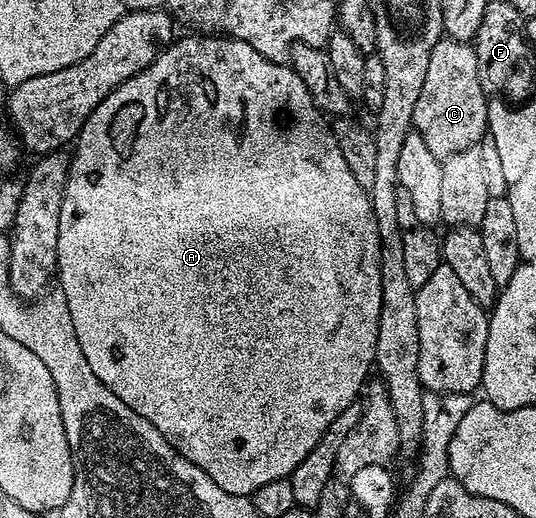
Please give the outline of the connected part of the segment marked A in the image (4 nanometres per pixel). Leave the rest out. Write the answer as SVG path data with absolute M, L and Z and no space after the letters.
M187 34L187 37L185 37L185 38L184 38L184 40L179 40L179 41L178 41L178 40L179 40L179 39L176 39L176 40L175 40L175 41L174 41L174 42L172 42L172 43L170 43L170 44L168 44L168 45L167 45L167 47L166 47L166 48L164 48L164 49L163 49L163 51L162 51L162 52L160 52L160 54L159 54L159 56L158 56L158 57L157 57L157 59L156 59L156 60L154 60L154 62L152 62L152 64L150 64L150 66L149 66L149 67L148 67L148 68L146 68L146 69L145 69L145 70L141 70L141 71L140 71L140 72L139 72L139 73L138 73L138 74L137 74L137 75L136 75L136 76L134 76L134 77L133 77L133 78L129 78L129 79L128 79L128 80L126 80L126 82L125 82L125 83L123 83L123 84L122 84L122 85L121 85L121 86L117 86L117 87L116 87L116 88L115 88L115 89L113 89L113 90L112 90L112 92L111 92L111 93L109 93L109 94L108 94L108 95L107 95L107 97L106 97L106 98L105 98L105 99L103 99L103 101L101 101L101 103L99 103L99 105L97 105L97 106L96 106L96 108L95 108L95 109L94 109L94 110L93 110L93 114L89 114L89 118L88 118L88 119L87 119L87 120L86 120L86 122L85 122L85 123L83 123L83 128L82 128L82 130L80 130L80 132L79 132L79 135L78 135L78 137L77 137L77 139L76 139L76 140L75 140L75 141L74 141L74 144L73 144L73 149L74 149L74 148L75 148L75 153L74 153L74 152L73 152L73 151L72 151L72 152L71 152L71 153L70 153L70 156L69 156L69 167L68 167L68 169L67 169L67 185L66 185L66 186L65 186L65 194L64 194L64 195L63 195L63 201L62 201L62 202L61 202L61 222L60 222L60 223L59 223L59 229L58 229L58 230L57 230L57 262L56 262L56 263L55 263L55 266L56 266L56 269L57 269L57 284L58 284L58 280L59 280L59 284L60 284L60 285L59 285L59 284L58 284L58 287L59 287L59 288L60 288L60 289L61 289L61 291L62 291L62 294L63 294L63 297L64 297L64 298L65 298L65 302L66 302L66 303L67 303L67 305L68 305L68 306L69 306L69 318L73 318L73 330L77 330L77 342L81 342L81 354L85 354L85 362L89 362L89 366L90 366L90 367L92 367L92 369L93 369L93 374L97 374L97 378L101 378L101 382L102 382L102 383L103 383L103 384L104 384L104 385L105 385L105 386L109 386L109 390L113 390L113 394L117 394L117 398L121 398L121 402L125 402L125 406L129 406L129 410L133 410L133 411L134 411L134 412L136 412L136 413L137 413L137 414L141 414L141 418L145 418L145 419L146 419L146 420L148 420L148 422L149 422L149 423L150 423L150 424L152 424L152 425L153 425L153 427L155 427L155 429L156 429L156 430L157 430L157 431L159 431L159 433L161 433L161 434L162 434L162 436L164 436L164 437L165 437L165 438L166 438L166 440L167 440L167 441L169 441L169 442L170 442L170 443L171 443L171 446L172 446L172 448L174 448L174 449L175 449L175 451L176 451L176 452L179 452L179 453L181 453L181 454L182 454L182 456L184 456L184 458L185 458L185 459L186 459L186 460L188 460L188 461L189 461L189 462L193 462L193 466L197 466L197 467L198 467L198 468L200 468L200 469L201 469L201 470L205 470L205 474L209 474L209 478L213 478L213 482L217 482L217 486L221 486L221 490L225 490L225 491L226 491L226 492L228 492L228 494L237 494L237 495L238 495L238 496L246 496L246 497L248 497L248 498L250 498L250 496L252 496L252 494L254 494L254 492L256 492L256 491L257 491L257 490L259 490L259 489L260 489L260 488L261 488L261 486L265 486L265 482L273 482L273 481L274 481L274 480L286 480L286 479L288 479L288 477L290 477L290 475L291 475L291 471L292 471L292 470L294 470L294 468L296 468L296 467L297 467L297 465L298 465L298 464L299 464L299 463L300 463L300 462L301 462L301 458L305 458L305 454L309 454L309 450L313 450L313 446L317 446L317 442L318 442L318 441L319 441L319 439L320 439L320 438L321 438L321 434L325 434L325 430L329 430L329 422L333 422L333 418L337 418L337 414L341 414L341 410L345 410L345 406L349 406L349 405L350 405L350 404L353 404L353 403L356 403L356 401L358 401L358 400L359 400L359 399L360 399L360 396L361 396L361 393L362 393L362 391L363 391L363 389L364 389L364 387L365 387L365 385L366 385L366 383L367 383L367 381L368 381L368 379L369 379L369 377L370 377L370 376L371 376L371 375L372 375L372 372L373 372L373 365L374 365L374 363L375 363L375 347L376 347L376 346L377 346L377 322L378 322L378 321L379 321L379 319L380 319L380 318L381 318L381 270L380 270L380 269L379 269L379 235L378 235L378 234L377 234L377 222L376 222L376 221L375 221L375 219L374 219L374 218L373 218L373 210L372 210L372 209L371 209L371 198L370 198L370 195L369 195L369 192L368 192L368 191L367 191L367 190L365 190L365 189L363 189L363 188L362 188L362 187L361 187L361 186L359 186L359 185L358 185L358 184L357 184L357 180L356 180L356 179L355 179L355 178L354 178L354 176L353 176L353 172L352 172L352 171L350 171L350 170L349 170L349 167L348 167L348 163L346 163L346 162L345 162L345 159L344 159L344 155L342 155L342 154L341 154L341 150L339 150L339 149L338 149L338 140L337 140L337 138L336 138L336 137L335 137L335 136L334 136L334 130L333 130L333 128L332 128L332 125L331 125L331 124L330 124L330 123L329 123L329 120L328 120L328 117L327 117L327 116L326 116L326 115L325 115L325 113L323 113L323 112L322 112L322 110L321 110L321 109L319 109L319 107L318 107L318 106L317 106L317 105L316 105L316 104L315 104L315 100L314 100L314 99L313 99L313 97L311 97L311 95L310 95L310 94L309 94L309 90L308 90L308 89L307 89L307 87L306 87L306 86L305 86L305 82L301 82L301 78L300 78L300 77L299 77L299 75L297 75L297 74L296 74L296 73L295 73L295 69L294 69L294 68L292 68L292 67L290 67L290 66L288 66L288 65L287 65L287 64L286 64L286 63L283 63L283 62L280 62L280 61L277 61L277 60L270 60L270 59L269 59L269 58L265 58L265 57L264 57L264 56L262 56L262 55L261 55L261 54L257 54L257 50L253 50L253 46L249 46L249 42L245 42L245 41L244 41L244 40L232 40L232 39L231 39L231 37L230 37L230 36L220 36L220 35L218 35L218 34Z

